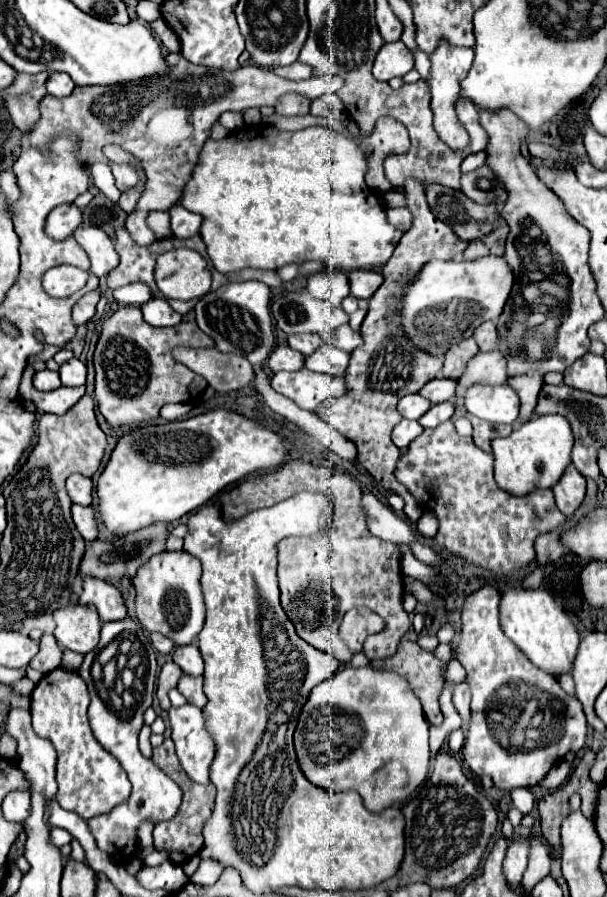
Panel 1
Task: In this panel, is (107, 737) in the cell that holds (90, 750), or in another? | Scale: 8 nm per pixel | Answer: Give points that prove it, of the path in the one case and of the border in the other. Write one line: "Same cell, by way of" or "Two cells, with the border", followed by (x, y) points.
Two cells, with the border (87, 687), (91, 699), (88, 719), (90, 720), (93, 736), (109, 754), (112, 754), (119, 761), (123, 770), (127, 773), (132, 788)

